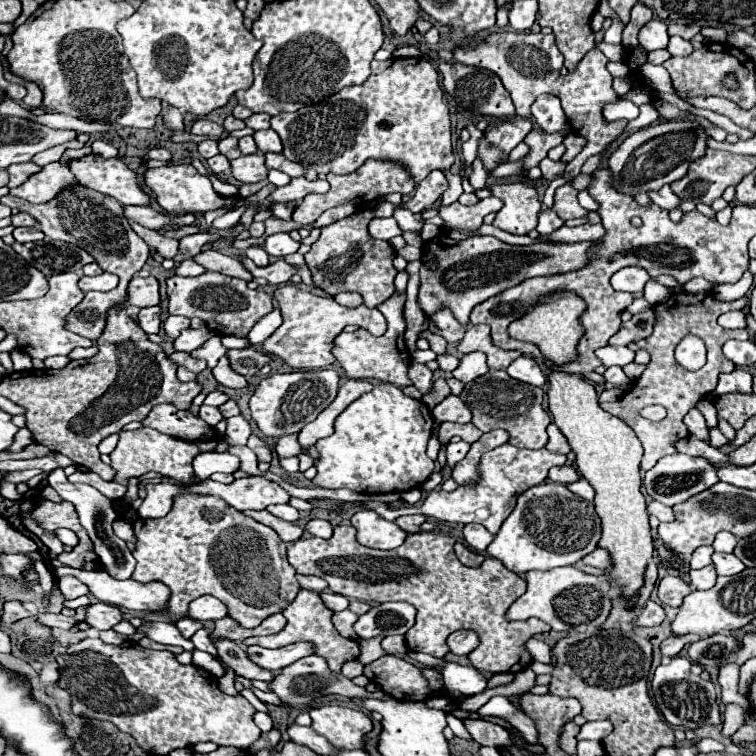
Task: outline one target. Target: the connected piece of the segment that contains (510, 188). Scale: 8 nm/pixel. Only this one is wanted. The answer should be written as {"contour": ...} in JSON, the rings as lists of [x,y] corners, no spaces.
{"contour":[[[500,182],[491,187],[492,196],[504,202],[494,218],[494,226],[510,234],[528,234],[538,224],[540,200],[528,182]]]}

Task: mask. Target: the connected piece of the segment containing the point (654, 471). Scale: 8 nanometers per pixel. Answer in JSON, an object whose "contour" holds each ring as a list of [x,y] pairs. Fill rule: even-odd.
{"contour":[[[672,454],[672,456],[664,456],[656,462],[654,468],[650,468],[644,474],[644,488],[646,492],[658,500],[664,506],[674,506],[680,502],[686,502],[688,498],[696,496],[698,492],[702,492],[704,488],[710,488],[718,482],[716,476],[716,468],[704,460],[704,458],[692,458],[686,454]]]}

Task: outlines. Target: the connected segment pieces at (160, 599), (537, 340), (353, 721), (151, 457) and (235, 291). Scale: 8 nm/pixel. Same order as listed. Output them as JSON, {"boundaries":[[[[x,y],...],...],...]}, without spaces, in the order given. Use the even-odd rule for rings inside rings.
{"boundaries":[[[[54,568],[54,576],[74,574],[80,578],[99,601],[116,604],[136,612],[158,612],[168,608],[170,588],[162,582],[140,584],[134,580],[117,580],[104,570],[76,570],[76,568]]],[[[550,294],[544,304],[532,308],[524,318],[516,320],[510,324],[510,336],[516,338],[516,340],[526,340],[526,342],[532,342],[536,344],[544,356],[548,360],[554,360],[556,364],[564,364],[564,362],[570,362],[574,360],[574,354],[576,354],[576,346],[578,346],[578,340],[580,336],[584,334],[582,332],[582,326],[578,322],[578,316],[584,312],[584,300],[574,296],[574,294]]],[[[320,706],[310,710],[312,716],[312,728],[322,734],[324,738],[330,738],[330,742],[336,748],[362,748],[364,736],[372,730],[372,720],[358,708],[350,706]]],[[[138,428],[132,432],[120,432],[120,442],[116,446],[116,450],[110,454],[112,458],[112,468],[116,470],[116,478],[114,482],[118,484],[128,484],[130,478],[138,478],[145,473],[154,470],[154,472],[174,478],[178,480],[182,486],[190,486],[196,480],[194,468],[192,468],[192,460],[200,454],[202,450],[198,448],[196,442],[188,442],[188,440],[180,440],[174,436],[166,436],[160,434],[154,428]]],[[[204,272],[196,278],[182,278],[170,276],[168,284],[168,312],[180,314],[186,318],[202,318],[208,328],[220,334],[232,334],[246,338],[252,326],[266,314],[272,312],[272,294],[262,290],[250,290],[248,284],[240,278],[230,278],[218,272]]]]}

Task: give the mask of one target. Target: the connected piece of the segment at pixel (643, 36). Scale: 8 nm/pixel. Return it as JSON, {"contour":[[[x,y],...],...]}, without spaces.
{"contour":[[[654,18],[640,30],[638,40],[640,40],[640,46],[644,46],[646,50],[666,48],[668,46],[668,26],[660,18]]]}

